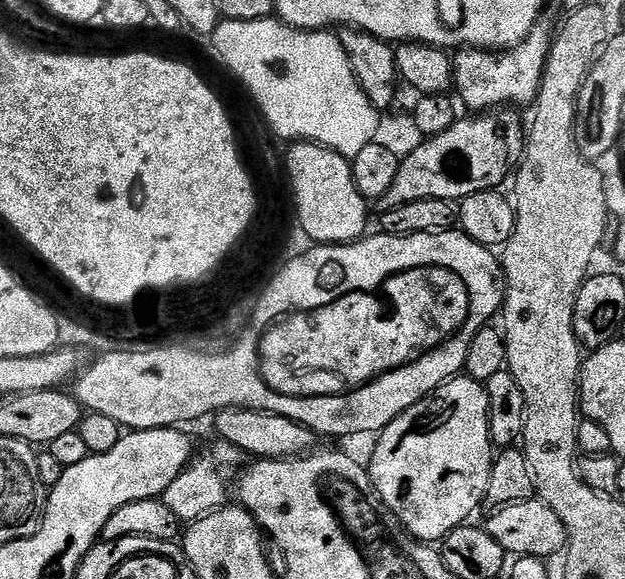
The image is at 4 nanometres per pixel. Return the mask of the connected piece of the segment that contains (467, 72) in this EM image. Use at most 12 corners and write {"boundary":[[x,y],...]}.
{"boundary":[[538,22],[504,50],[452,57],[460,103],[477,114],[532,105],[549,57]]}

